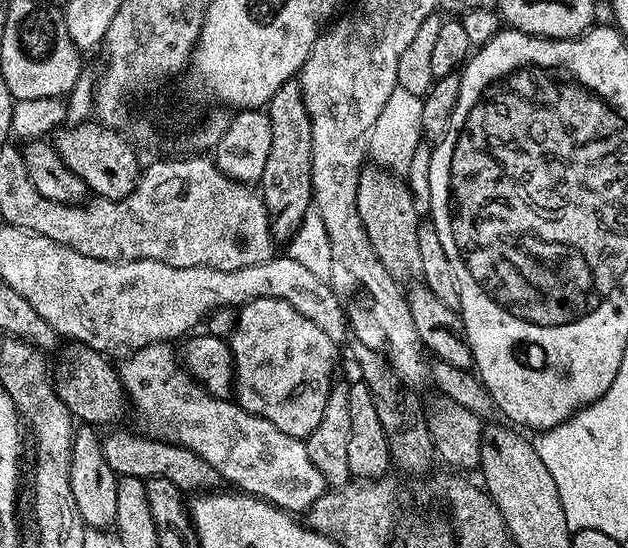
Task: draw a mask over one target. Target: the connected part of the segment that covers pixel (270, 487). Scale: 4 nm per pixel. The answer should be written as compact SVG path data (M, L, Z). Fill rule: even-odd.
M163 342L136 348L123 359L127 359L123 364L117 365L129 407L138 415L137 427L156 440L166 440L170 444L179 444L192 450L197 456L204 458L204 462L214 467L223 481L231 480L235 489L267 500L269 504L291 514L305 514L312 502L316 502L316 498L320 498L328 490L324 474L320 474L312 458L308 458L305 439L284 434L280 426L272 426L272 422L244 410L233 399L212 395L189 371L180 367L180 356L174 347L173 343Z

